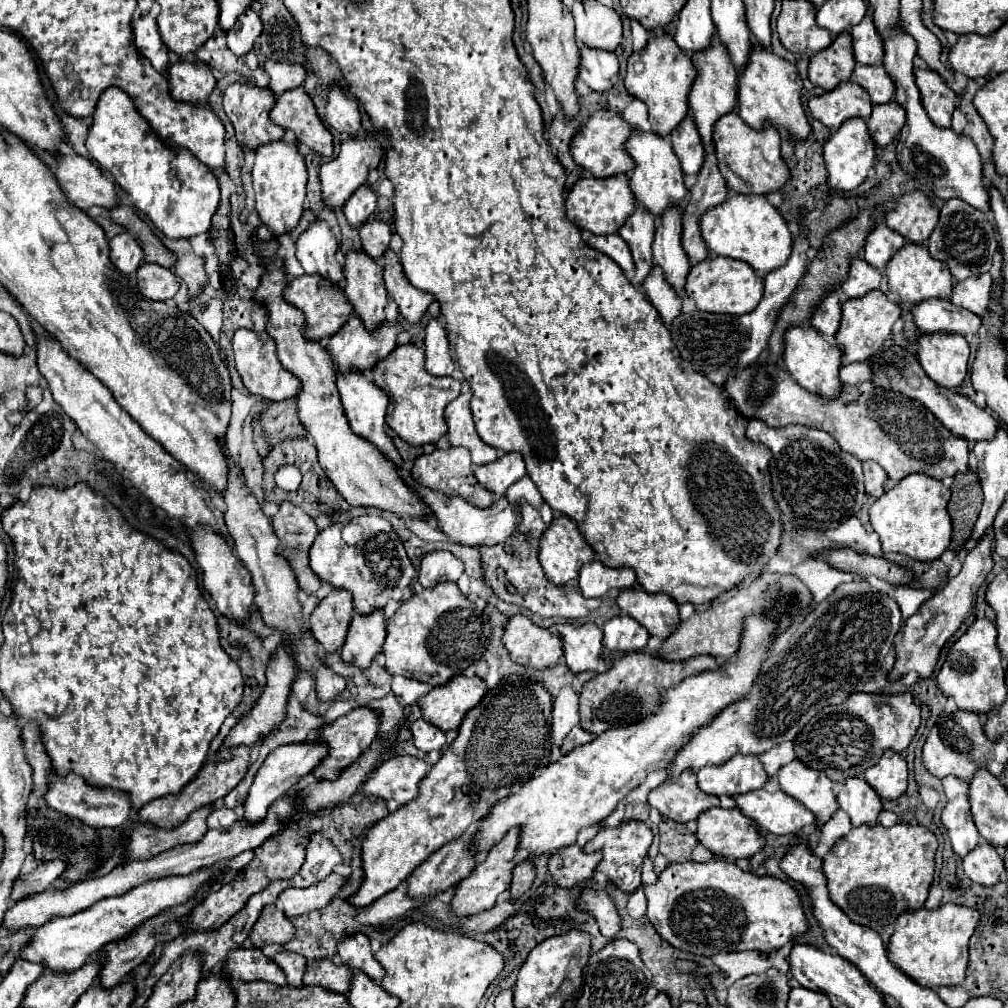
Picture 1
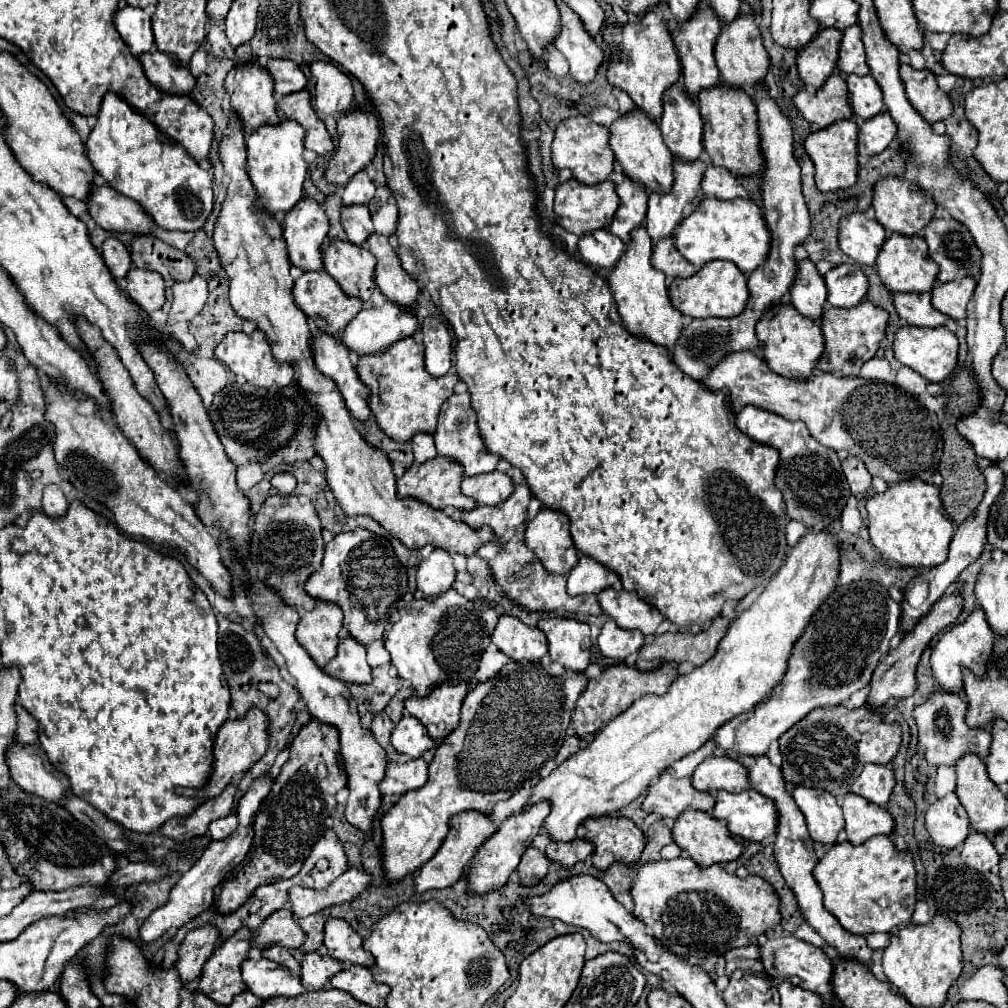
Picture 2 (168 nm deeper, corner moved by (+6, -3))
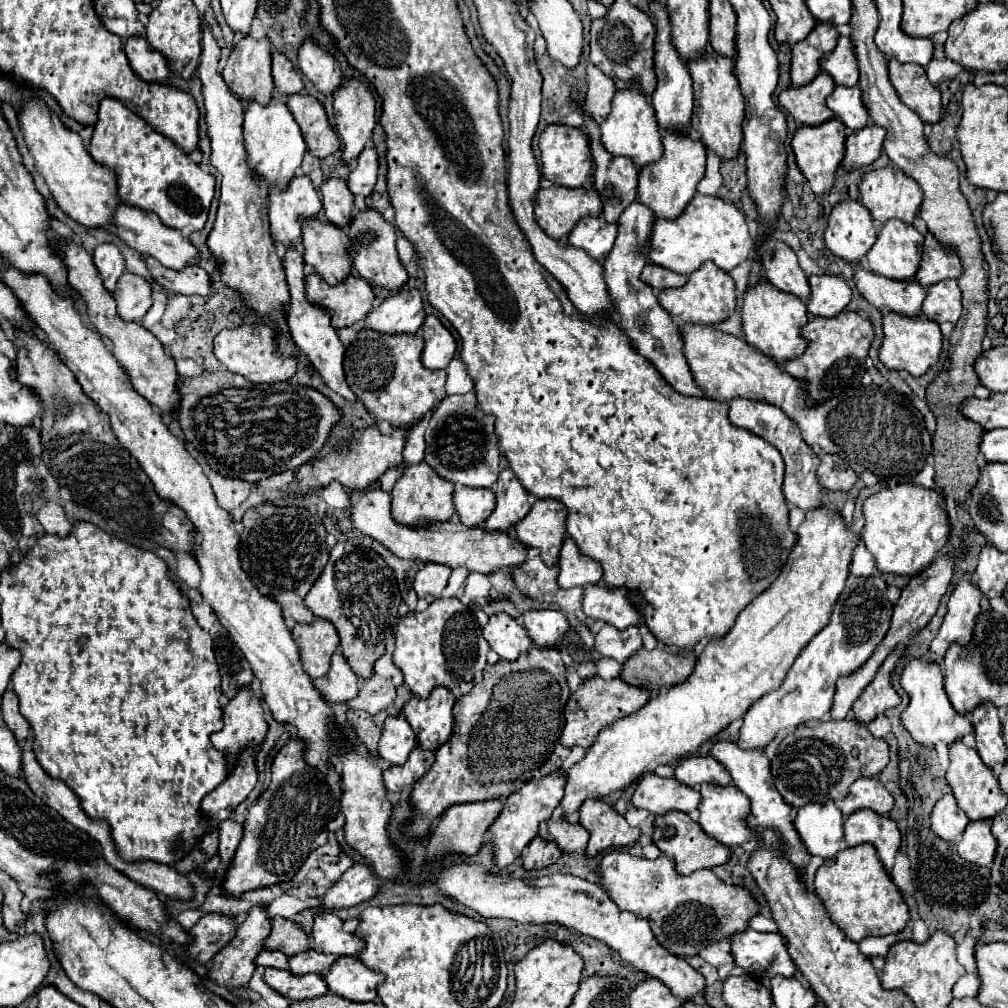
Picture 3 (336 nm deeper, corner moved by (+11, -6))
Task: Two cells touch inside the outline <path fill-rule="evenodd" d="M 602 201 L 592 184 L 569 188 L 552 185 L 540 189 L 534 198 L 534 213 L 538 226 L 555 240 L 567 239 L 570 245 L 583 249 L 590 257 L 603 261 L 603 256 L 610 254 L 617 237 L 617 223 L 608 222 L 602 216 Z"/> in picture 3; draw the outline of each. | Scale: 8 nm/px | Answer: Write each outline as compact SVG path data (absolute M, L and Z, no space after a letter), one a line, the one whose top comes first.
M592 184L578 188L552 185L547 189L540 189L534 198L534 213L538 226L555 240L566 239L571 229L584 217L602 216L602 209L602 201Z
M604 216L584 217L576 223L576 226L571 229L567 235L567 241L570 245L577 249L583 249L585 253L589 253L590 257L597 261L603 261L603 256L610 254L614 240L617 237L617 223L608 222Z

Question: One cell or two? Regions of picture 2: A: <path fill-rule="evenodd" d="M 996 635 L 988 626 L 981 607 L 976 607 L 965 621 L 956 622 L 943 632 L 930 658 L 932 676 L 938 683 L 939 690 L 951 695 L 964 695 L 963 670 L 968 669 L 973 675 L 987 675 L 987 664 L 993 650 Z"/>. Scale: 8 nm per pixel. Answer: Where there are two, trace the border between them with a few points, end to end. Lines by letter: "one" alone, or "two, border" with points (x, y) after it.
A: one

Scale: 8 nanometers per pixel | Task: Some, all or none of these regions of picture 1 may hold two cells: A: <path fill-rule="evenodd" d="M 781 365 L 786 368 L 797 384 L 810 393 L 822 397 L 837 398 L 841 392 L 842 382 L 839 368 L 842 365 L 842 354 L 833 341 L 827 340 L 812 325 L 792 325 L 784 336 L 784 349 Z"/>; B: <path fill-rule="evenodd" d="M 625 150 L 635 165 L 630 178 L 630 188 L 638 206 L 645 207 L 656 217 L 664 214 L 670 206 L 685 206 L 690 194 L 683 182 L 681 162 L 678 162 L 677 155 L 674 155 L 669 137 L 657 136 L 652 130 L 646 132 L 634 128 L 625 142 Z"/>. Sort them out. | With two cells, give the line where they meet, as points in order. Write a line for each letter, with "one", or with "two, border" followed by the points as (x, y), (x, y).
A: one
B: one

